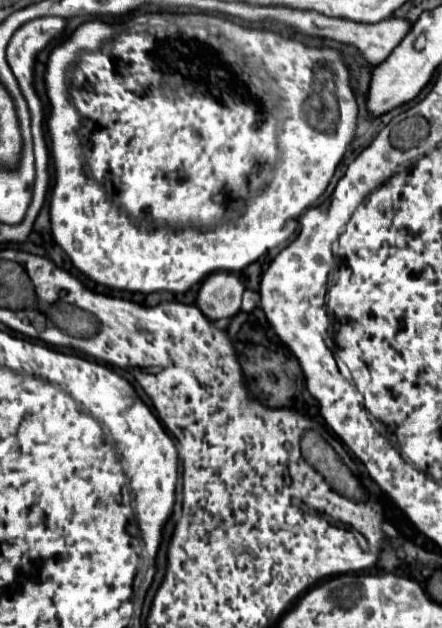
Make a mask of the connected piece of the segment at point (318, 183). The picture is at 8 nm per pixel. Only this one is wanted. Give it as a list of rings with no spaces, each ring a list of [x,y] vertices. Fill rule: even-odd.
[[[96,18],[92,21],[85,22],[83,26],[79,26],[65,42],[61,42],[53,52],[51,52],[51,56],[49,56],[49,62],[47,62],[47,74],[45,74],[45,84],[47,84],[47,96],[49,96],[49,104],[51,104],[51,114],[49,114],[49,122],[47,122],[47,126],[49,126],[49,136],[51,136],[51,150],[53,150],[53,160],[55,160],[55,186],[53,186],[53,190],[51,190],[51,230],[53,230],[53,238],[55,238],[55,242],[65,250],[65,254],[71,258],[71,262],[75,264],[75,268],[81,272],[81,274],[85,274],[89,280],[93,280],[95,284],[101,284],[101,286],[105,286],[105,288],[111,288],[111,290],[131,290],[131,292],[139,292],[141,290],[141,282],[139,280],[165,280],[165,290],[169,290],[169,292],[185,292],[185,290],[189,290],[193,284],[197,284],[203,276],[207,276],[207,274],[213,274],[213,272],[217,272],[217,270],[221,270],[221,272],[235,272],[235,270],[243,270],[243,268],[247,268],[251,262],[255,262],[259,256],[263,256],[267,250],[271,250],[271,248],[275,248],[275,246],[279,246],[281,242],[285,242],[293,232],[295,232],[295,228],[297,228],[297,222],[299,222],[299,216],[303,214],[303,210],[312,206],[325,192],[327,188],[327,184],[329,184],[329,180],[331,180],[331,176],[333,176],[333,172],[335,172],[335,168],[337,168],[337,164],[341,162],[341,158],[343,158],[343,154],[345,154],[345,150],[347,150],[347,144],[353,140],[353,136],[355,136],[355,126],[357,126],[357,102],[355,102],[355,96],[353,96],[353,90],[351,90],[351,86],[349,86],[349,68],[347,68],[347,64],[341,60],[341,56],[335,52],[335,50],[331,50],[331,48],[311,48],[311,46],[303,46],[301,42],[297,42],[297,40],[291,40],[291,38],[283,38],[283,36],[279,36],[279,34],[275,34],[275,32],[269,32],[269,30],[249,30],[249,28],[241,28],[241,26],[237,26],[237,24],[231,24],[231,22],[227,22],[227,20],[219,20],[217,18],[217,24],[215,24],[215,28],[219,30],[219,36],[217,34],[213,34],[209,28],[205,28],[205,26],[189,26],[189,24],[173,24],[173,26],[169,26],[167,28],[167,32],[165,34],[151,34],[151,32],[147,32],[147,34],[137,34],[137,32],[121,32],[121,34],[117,34],[115,36],[115,23],[108,23],[99,18]],[[243,56],[247,58],[247,62],[251,62],[251,64],[255,64],[255,66],[261,66],[261,68],[265,68],[267,72],[269,72],[269,76],[277,82],[277,88],[279,88],[279,96],[285,100],[285,108],[287,108],[287,118],[285,118],[285,122],[283,122],[283,126],[281,126],[281,130],[279,130],[279,134],[277,134],[277,128],[275,128],[275,120],[273,118],[269,118],[269,108],[267,108],[267,104],[265,104],[265,100],[267,100],[267,94],[265,94],[265,90],[263,88],[259,88],[255,82],[251,82],[249,80],[249,70],[247,70],[247,66],[245,64],[241,64],[241,60],[243,60]],[[69,74],[71,74],[71,88],[69,88],[69,92],[71,92],[71,98],[67,96],[67,78],[69,78]],[[82,118],[89,118],[89,120],[95,120],[95,122],[103,122],[103,126],[95,126],[95,130],[91,132],[91,136],[89,136],[89,150],[85,150],[85,158],[83,158],[82,149],[80,146],[81,138],[78,135],[78,130],[82,127]],[[85,160],[85,164],[87,164],[87,172],[89,174],[85,174],[82,171],[82,165]],[[267,180],[271,180],[265,188],[263,188],[263,192],[259,194],[259,196],[255,196],[255,198],[251,198],[251,200],[247,200],[247,212],[239,218],[239,220],[227,220],[227,222],[219,222],[219,220],[223,220],[225,218],[225,206],[223,206],[223,202],[225,202],[225,194],[227,192],[233,192],[235,188],[239,188],[239,190],[251,190],[251,186],[255,184],[255,192],[259,190],[259,186],[261,184],[265,184]],[[100,184],[107,184],[107,190],[111,190],[113,192],[113,199],[109,197],[104,197],[106,195],[106,190]],[[123,210],[149,210],[149,216],[159,224],[159,226],[195,226],[195,228],[205,228],[205,226],[211,226],[213,222],[219,222],[219,228],[211,228],[211,230],[193,230],[193,228],[187,228],[187,230],[181,230],[181,232],[175,232],[173,228],[159,228],[159,230],[155,230],[155,228],[145,228],[145,226],[139,226],[135,220],[131,220]],[[255,218],[259,218],[261,222],[259,224],[253,224],[253,220]]]

